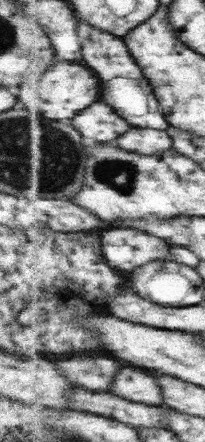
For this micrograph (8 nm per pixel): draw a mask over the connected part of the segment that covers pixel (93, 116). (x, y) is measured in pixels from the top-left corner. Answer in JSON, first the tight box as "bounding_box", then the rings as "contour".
{"bounding_box":[74,103,132,141],"contour":[[[93,103],[90,111],[82,111],[78,119],[74,119],[74,127],[82,131],[82,137],[94,141],[114,141],[132,127],[122,119],[110,105],[106,103]]]}

